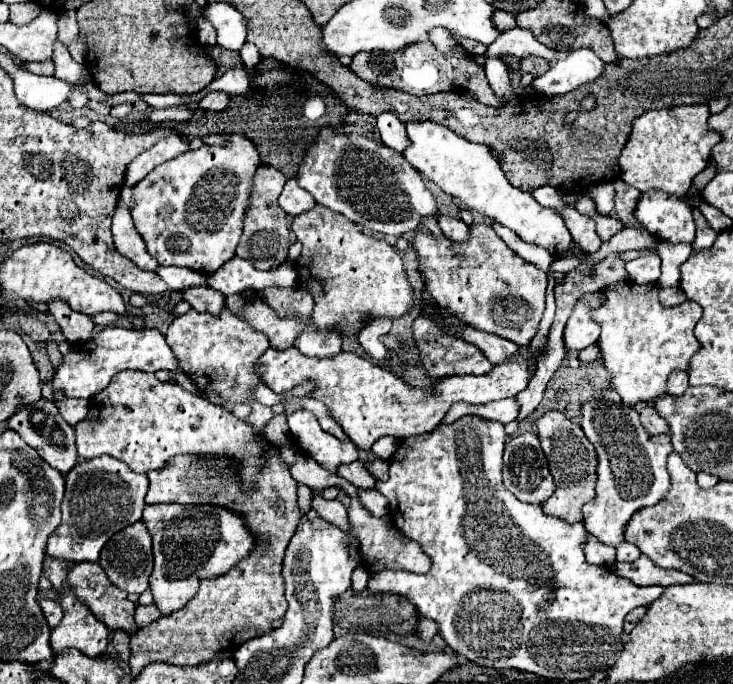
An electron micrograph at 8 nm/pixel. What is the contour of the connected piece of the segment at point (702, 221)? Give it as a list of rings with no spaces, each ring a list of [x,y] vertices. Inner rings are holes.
[[[697,207],[693,209],[693,219],[695,219],[695,227],[697,227],[697,237],[695,237],[695,241],[693,241],[693,251],[711,247],[711,243],[713,243],[715,237],[717,237],[717,233],[711,229],[711,225],[707,223],[707,219],[703,217],[703,213],[701,213]]]

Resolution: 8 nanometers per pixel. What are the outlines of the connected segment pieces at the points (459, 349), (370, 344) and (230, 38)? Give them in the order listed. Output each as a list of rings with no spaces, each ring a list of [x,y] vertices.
[[[421,313],[413,321],[413,339],[415,339],[415,345],[419,349],[421,367],[427,371],[427,375],[431,379],[439,379],[443,375],[463,375],[463,373],[467,373],[467,375],[485,375],[493,367],[493,363],[489,363],[489,359],[485,355],[481,355],[481,351],[473,343],[467,343],[465,339],[449,335],[427,313]]]
[[[373,319],[369,321],[361,333],[359,333],[359,343],[361,347],[375,359],[385,359],[385,347],[381,343],[381,335],[387,335],[391,329],[391,319]]]
[[[209,3],[203,13],[217,31],[217,45],[239,51],[247,37],[247,21],[243,15],[227,3]]]

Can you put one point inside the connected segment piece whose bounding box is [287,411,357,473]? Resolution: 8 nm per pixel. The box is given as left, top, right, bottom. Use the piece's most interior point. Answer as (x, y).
(327, 450)

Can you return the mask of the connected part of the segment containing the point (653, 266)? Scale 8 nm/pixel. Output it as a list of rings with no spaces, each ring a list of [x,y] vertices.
[[[657,255],[633,259],[627,263],[627,273],[633,283],[655,283],[661,273],[661,259]]]

